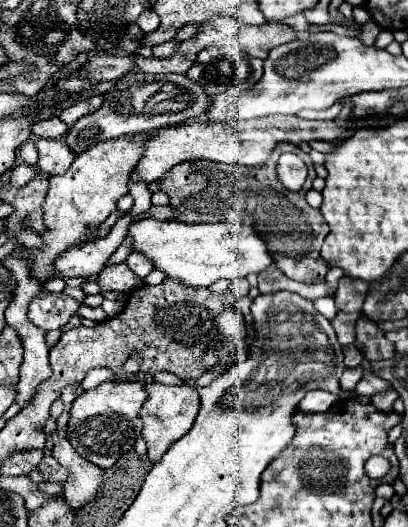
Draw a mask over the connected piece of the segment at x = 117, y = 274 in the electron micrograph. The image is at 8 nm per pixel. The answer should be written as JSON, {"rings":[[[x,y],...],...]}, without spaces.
{"rings":[[[115,264],[106,266],[98,276],[98,284],[102,292],[129,292],[143,284],[129,268],[127,264]]]}

